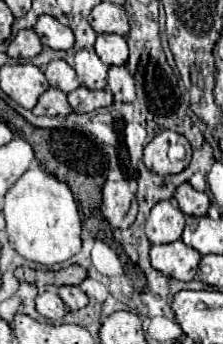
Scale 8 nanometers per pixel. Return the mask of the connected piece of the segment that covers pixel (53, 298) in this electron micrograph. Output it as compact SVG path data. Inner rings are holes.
M45 291L45 293L37 295L35 303L37 303L37 313L51 321L61 321L63 315L67 313L65 303L61 301L61 297L55 291Z

